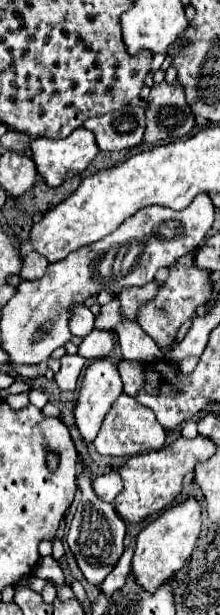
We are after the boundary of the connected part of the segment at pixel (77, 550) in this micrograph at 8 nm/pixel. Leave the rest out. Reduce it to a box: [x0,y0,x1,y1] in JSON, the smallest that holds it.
[67,464,125,586]

